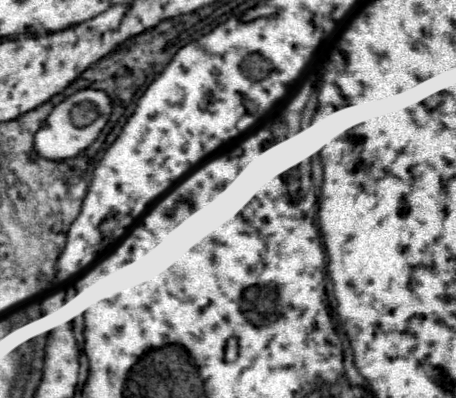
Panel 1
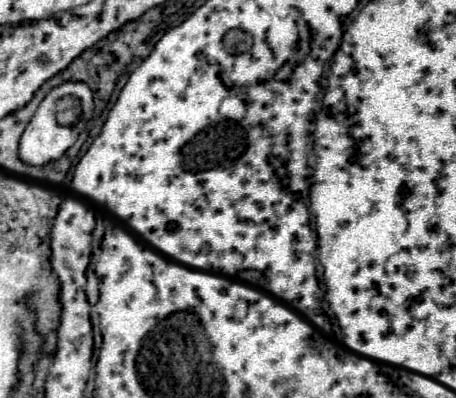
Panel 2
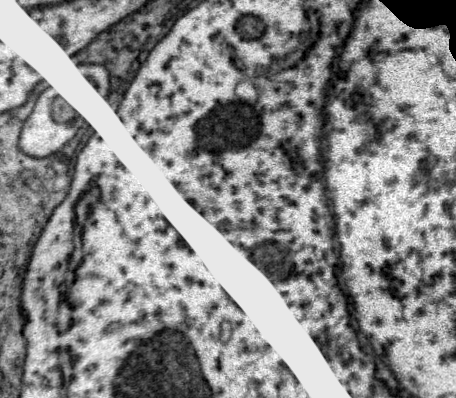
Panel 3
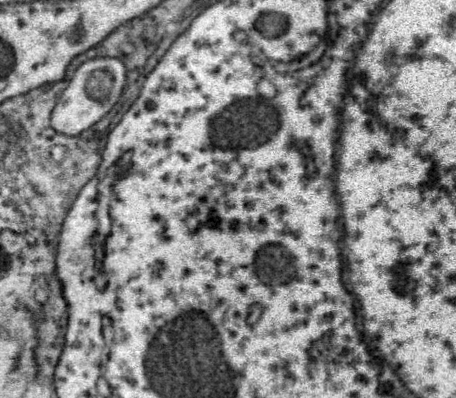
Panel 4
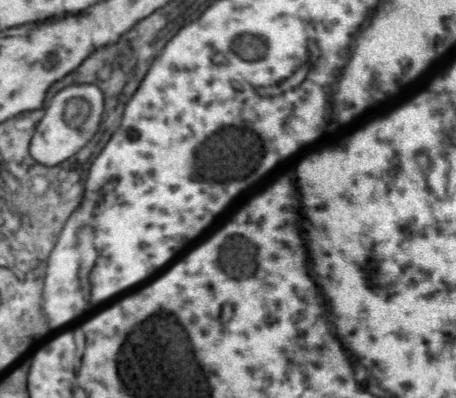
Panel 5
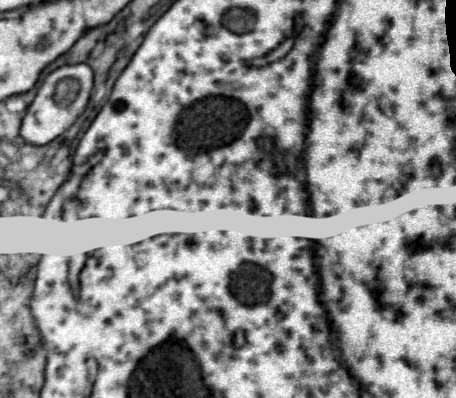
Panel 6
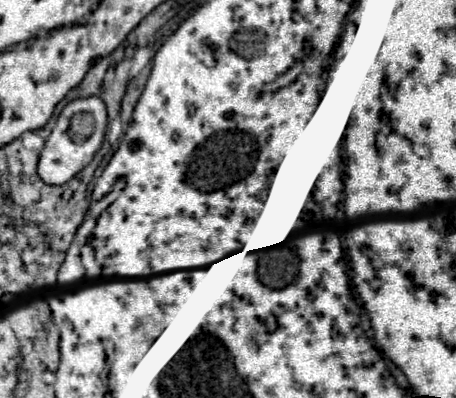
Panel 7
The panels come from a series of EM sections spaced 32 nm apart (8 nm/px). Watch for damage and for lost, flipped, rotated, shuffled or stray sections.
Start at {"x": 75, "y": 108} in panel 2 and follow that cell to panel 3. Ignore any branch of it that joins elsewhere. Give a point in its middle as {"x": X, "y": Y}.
{"x": 59, "y": 114}

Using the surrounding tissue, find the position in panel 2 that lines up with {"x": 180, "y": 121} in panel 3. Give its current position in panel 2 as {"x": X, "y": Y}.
{"x": 160, "y": 146}

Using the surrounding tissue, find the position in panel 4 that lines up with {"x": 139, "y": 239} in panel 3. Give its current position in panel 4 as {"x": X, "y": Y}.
{"x": 169, "y": 218}

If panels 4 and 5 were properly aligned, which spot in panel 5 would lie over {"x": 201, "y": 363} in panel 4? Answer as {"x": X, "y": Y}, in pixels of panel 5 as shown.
{"x": 174, "y": 363}

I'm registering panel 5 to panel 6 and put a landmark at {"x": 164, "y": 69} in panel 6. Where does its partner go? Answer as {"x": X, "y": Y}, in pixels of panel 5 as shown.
{"x": 176, "y": 98}

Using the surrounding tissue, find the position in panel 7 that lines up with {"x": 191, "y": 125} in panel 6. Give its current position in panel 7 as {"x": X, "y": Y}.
{"x": 206, "y": 164}

